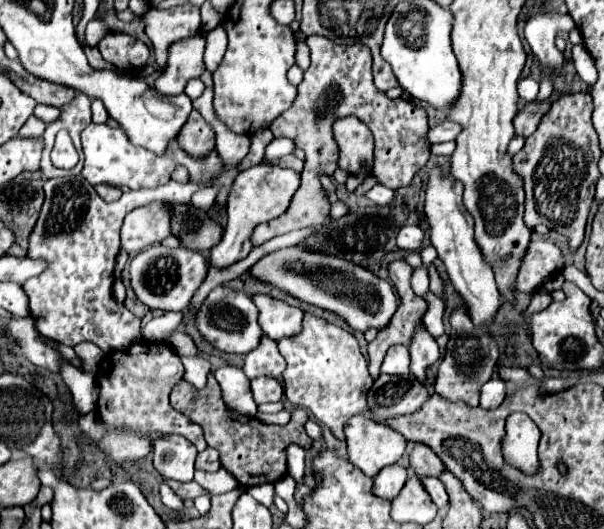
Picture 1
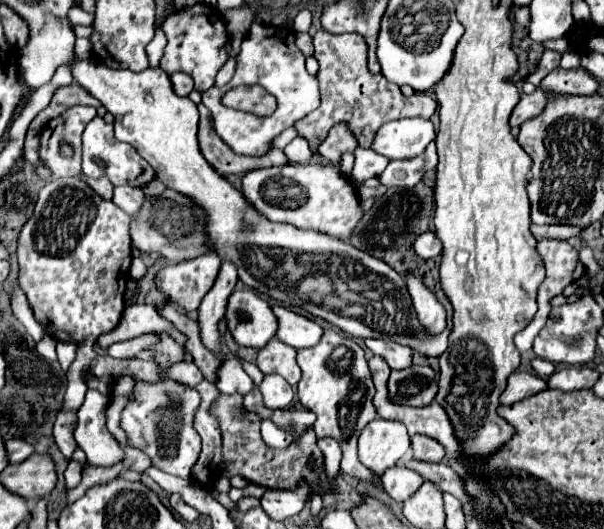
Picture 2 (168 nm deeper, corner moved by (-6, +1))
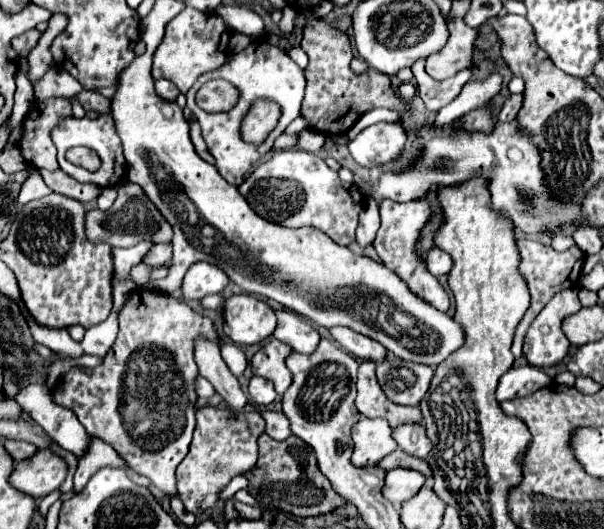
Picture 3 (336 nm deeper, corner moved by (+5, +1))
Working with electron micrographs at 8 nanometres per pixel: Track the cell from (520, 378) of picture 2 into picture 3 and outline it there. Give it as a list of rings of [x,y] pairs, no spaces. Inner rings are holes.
[[[534,366],[510,368],[498,382],[496,400],[504,402],[504,400],[522,398],[548,384],[552,384],[552,380],[540,368],[534,368]]]

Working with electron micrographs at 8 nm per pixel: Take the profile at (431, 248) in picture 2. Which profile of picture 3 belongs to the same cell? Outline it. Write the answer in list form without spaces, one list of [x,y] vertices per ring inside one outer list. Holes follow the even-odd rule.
[[[432,246],[430,250],[426,250],[424,262],[426,262],[430,274],[434,274],[434,276],[446,276],[448,270],[452,268],[452,258],[438,246]]]

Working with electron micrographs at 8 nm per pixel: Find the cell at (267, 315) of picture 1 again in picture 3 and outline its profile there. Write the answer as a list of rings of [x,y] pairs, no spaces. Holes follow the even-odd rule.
[[[284,308],[276,310],[276,318],[278,318],[278,326],[274,330],[276,340],[288,344],[294,352],[302,352],[302,354],[310,354],[316,348],[320,334],[312,328],[308,320]]]

